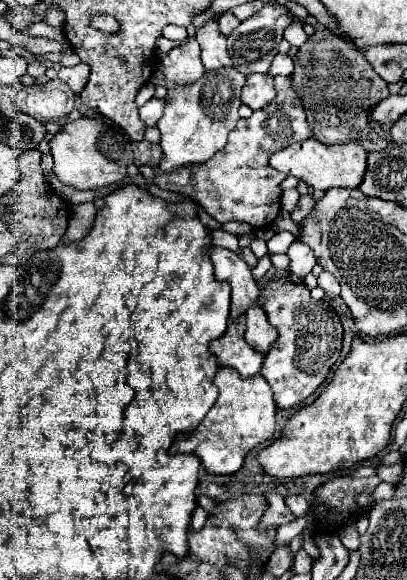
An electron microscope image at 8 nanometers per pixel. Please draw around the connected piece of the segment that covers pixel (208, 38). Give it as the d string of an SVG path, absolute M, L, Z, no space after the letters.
M210 19L200 29L196 29L196 41L202 49L202 63L206 71L220 69L220 67L232 67L232 59L226 51L226 37L218 29L218 21Z

